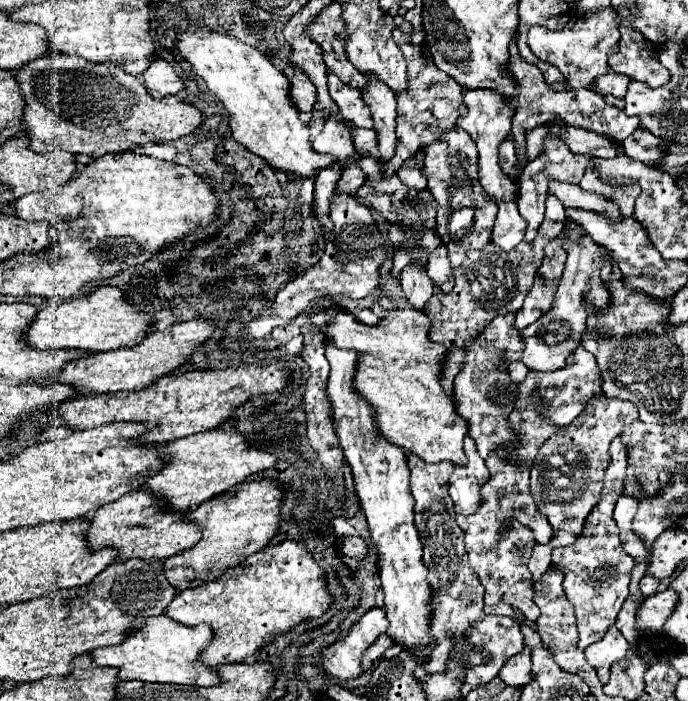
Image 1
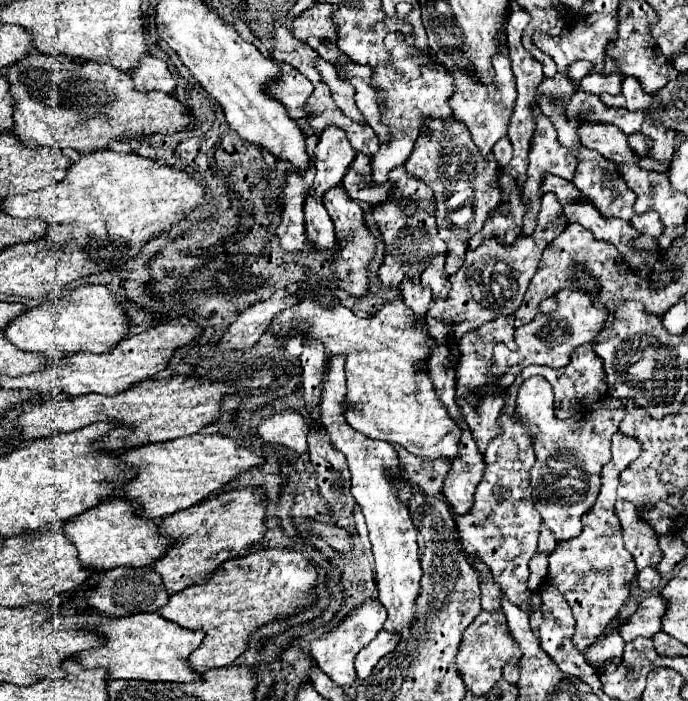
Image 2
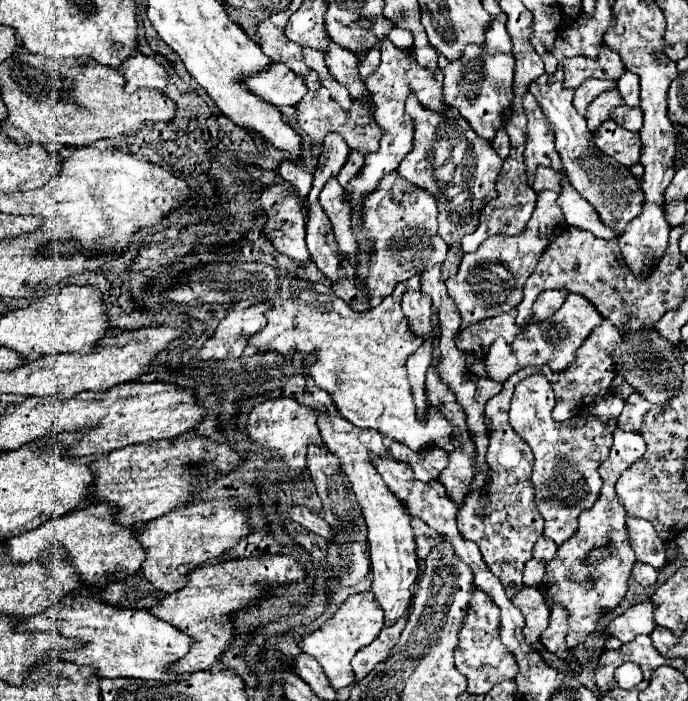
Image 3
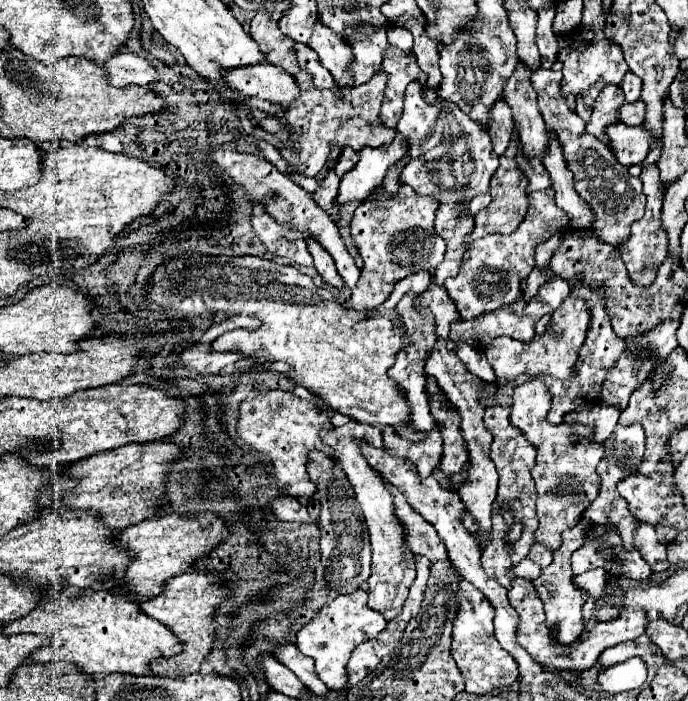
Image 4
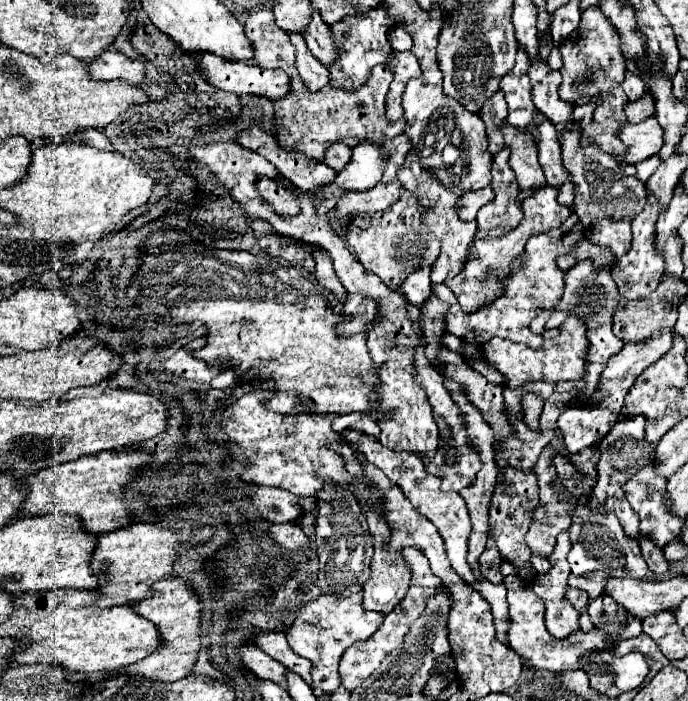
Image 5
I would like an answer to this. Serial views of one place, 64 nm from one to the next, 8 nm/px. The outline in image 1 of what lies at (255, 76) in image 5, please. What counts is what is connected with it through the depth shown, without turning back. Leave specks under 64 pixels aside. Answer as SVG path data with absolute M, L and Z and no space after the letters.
M296 72L292 74L290 78L290 84L292 84L292 102L302 110L302 112L310 112L314 102L316 102L316 86L310 82L310 78L304 74L304 72Z

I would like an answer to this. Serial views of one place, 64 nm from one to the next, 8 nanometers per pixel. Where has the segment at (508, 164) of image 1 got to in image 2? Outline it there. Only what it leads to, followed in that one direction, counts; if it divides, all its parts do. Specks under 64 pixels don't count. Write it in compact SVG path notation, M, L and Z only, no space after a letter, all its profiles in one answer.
M500 138L500 140L494 144L494 156L496 160L498 160L501 168L504 168L504 166L510 162L512 152L513 147L508 138Z

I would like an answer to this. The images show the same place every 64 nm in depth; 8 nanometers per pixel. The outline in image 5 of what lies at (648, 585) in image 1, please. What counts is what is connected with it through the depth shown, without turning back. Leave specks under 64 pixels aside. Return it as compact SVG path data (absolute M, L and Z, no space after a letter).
M590 496L588 500L578 500L576 508L572 510L572 524L568 528L572 550L568 554L570 568L576 576L586 572L606 572L614 578L644 578L648 574L648 564L640 554L638 538L626 536L622 524L618 522L614 512L606 510L592 510Z

